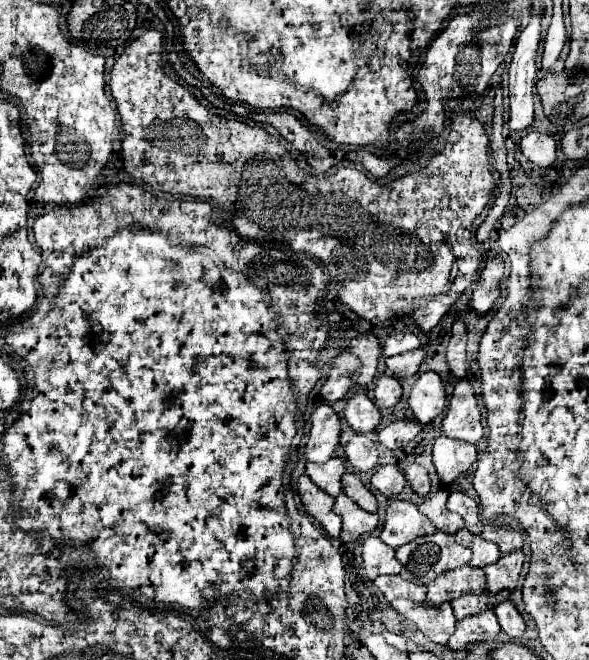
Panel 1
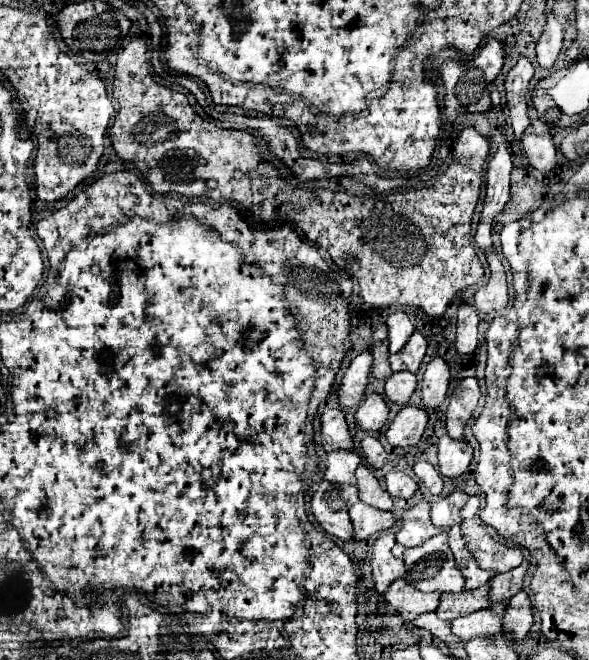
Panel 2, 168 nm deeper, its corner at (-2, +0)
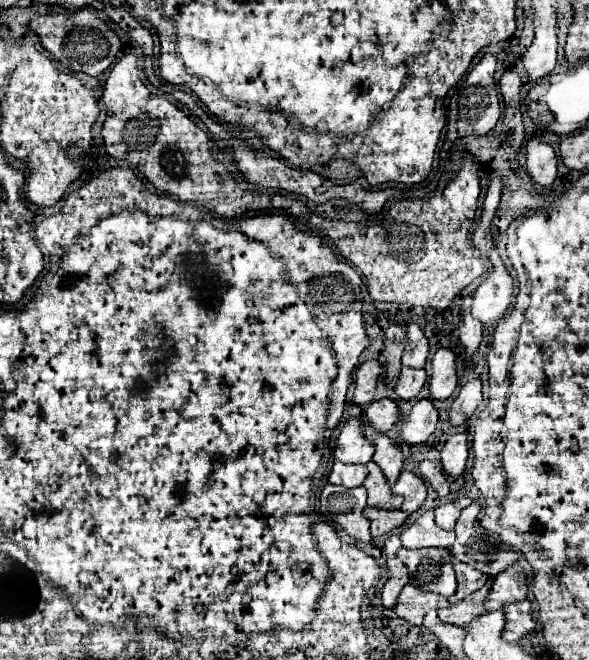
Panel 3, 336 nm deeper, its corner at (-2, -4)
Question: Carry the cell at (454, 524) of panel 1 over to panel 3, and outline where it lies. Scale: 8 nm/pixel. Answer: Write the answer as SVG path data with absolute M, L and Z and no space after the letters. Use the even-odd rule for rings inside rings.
M453 502L443 504L443 506L437 506L435 508L437 526L441 526L443 530L453 530L455 524L457 524L457 520L459 520L459 514L461 514L461 508L455 506Z

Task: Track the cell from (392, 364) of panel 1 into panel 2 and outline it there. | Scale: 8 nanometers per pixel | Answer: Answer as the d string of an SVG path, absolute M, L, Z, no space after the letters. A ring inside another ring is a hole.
M415 330L411 334L411 340L399 352L395 352L395 354L389 356L393 372L401 372L401 370L417 372L419 366L421 366L423 356L425 356L425 350L427 350L427 340L423 338L421 332Z

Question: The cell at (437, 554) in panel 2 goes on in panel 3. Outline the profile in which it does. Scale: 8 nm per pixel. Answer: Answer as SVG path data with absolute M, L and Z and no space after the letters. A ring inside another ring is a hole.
M399 548L397 556L407 566L413 586L417 586L421 590L431 590L431 592L443 594L445 598L455 594L457 582L455 582L455 572L453 572L453 566L449 562L447 550Z

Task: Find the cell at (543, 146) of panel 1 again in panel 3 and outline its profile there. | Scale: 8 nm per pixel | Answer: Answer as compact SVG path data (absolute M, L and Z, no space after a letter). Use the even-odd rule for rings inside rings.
M531 138L525 144L525 150L527 150L527 170L531 178L541 186L549 186L557 176L555 150L549 144L539 142L535 138Z

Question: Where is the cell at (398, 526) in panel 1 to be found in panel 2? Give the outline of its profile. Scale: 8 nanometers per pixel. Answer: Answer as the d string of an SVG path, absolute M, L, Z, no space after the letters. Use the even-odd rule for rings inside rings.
M421 500L417 506L409 508L403 514L403 520L399 522L399 528L397 528L395 536L397 536L397 544L419 546L425 540L437 536L439 532L441 532L441 528L431 524L429 504L425 500Z

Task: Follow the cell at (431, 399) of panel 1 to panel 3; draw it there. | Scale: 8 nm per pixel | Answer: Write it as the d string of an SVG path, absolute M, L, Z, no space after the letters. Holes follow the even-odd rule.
M441 348L435 352L431 366L433 366L431 380L429 380L431 398L447 400L457 386L457 382L455 382L455 354L447 348Z

